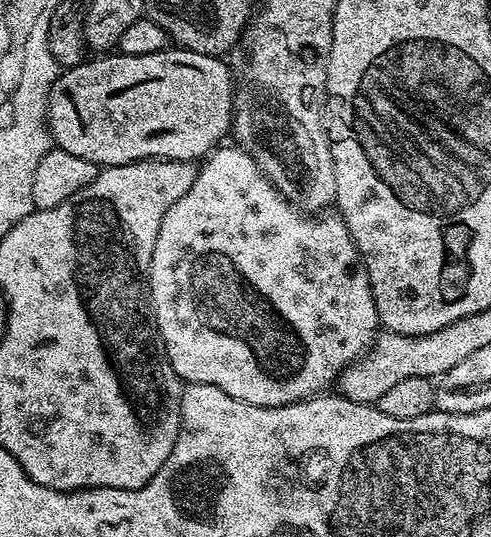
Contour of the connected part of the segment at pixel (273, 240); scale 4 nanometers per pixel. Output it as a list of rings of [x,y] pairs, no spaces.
[[[238,147],[214,150],[198,168],[196,182],[189,191],[177,200],[161,220],[160,234],[153,248],[151,265],[151,307],[157,319],[159,334],[167,352],[169,363],[185,383],[212,385],[233,399],[241,399],[257,407],[281,407],[295,401],[305,401],[308,397],[318,397],[336,384],[340,373],[355,362],[375,341],[380,332],[379,316],[369,283],[367,268],[359,256],[357,247],[349,233],[349,227],[338,212],[327,211],[315,216],[303,212],[278,193],[274,183],[261,171],[261,167]]]

